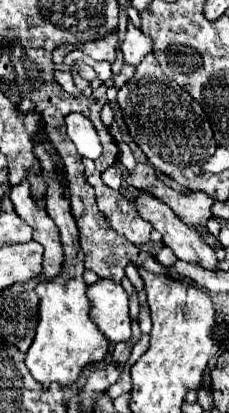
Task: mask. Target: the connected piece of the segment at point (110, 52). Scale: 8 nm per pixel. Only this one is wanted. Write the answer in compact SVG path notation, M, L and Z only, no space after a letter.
M109 33L103 39L95 41L95 59L97 61L109 61L115 63L115 51L119 45L119 33Z

